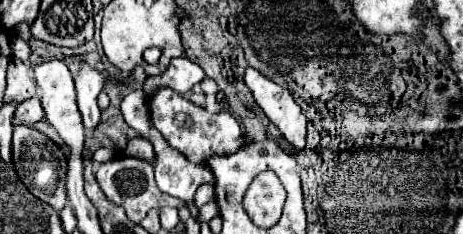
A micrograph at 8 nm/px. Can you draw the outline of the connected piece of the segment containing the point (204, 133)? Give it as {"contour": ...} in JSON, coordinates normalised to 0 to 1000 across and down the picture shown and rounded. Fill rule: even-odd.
{"contour":[[[369,376],[343,380],[335,419],[326,419],[322,462],[335,547],[356,581],[365,624],[391,641],[391,658],[413,675],[413,692],[443,692],[456,658],[499,658],[516,641],[521,615],[529,615],[516,530],[495,479],[456,487],[443,462],[421,453],[391,402],[378,402]]]}

